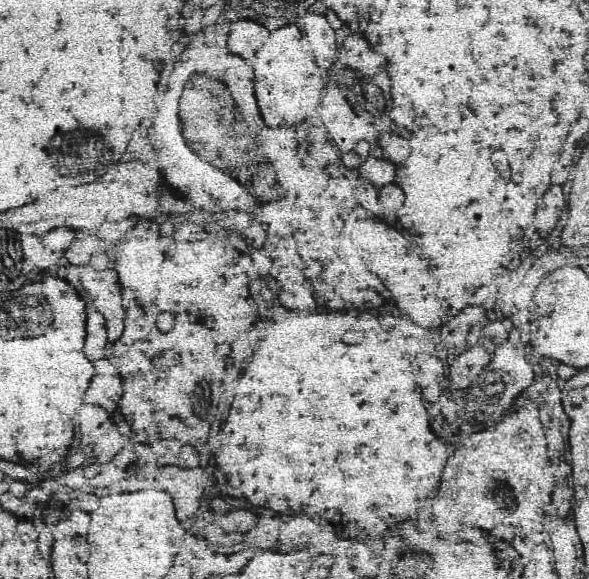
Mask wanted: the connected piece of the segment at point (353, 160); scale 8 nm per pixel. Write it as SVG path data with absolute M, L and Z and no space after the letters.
M353 151L351 153L338 154L338 159L340 166L348 171L355 171L360 166L360 158Z

